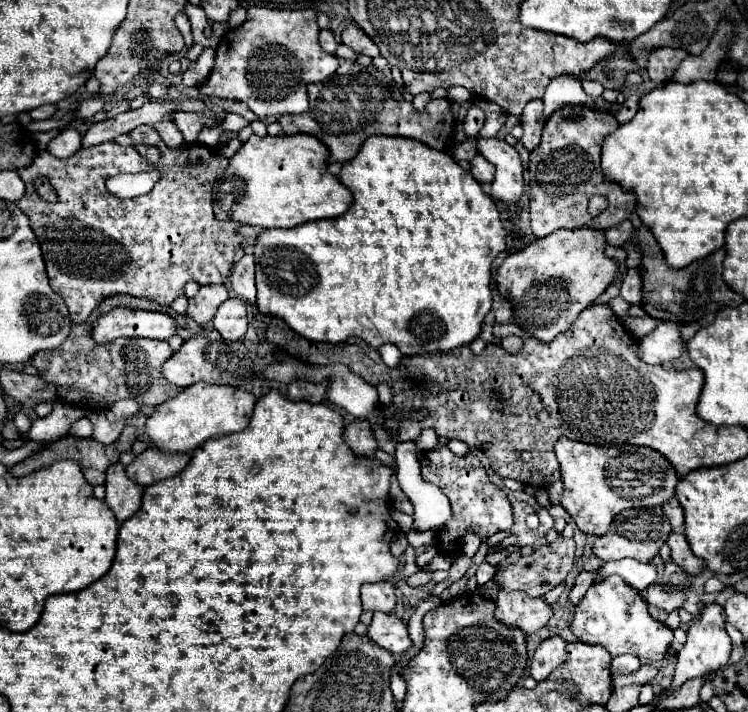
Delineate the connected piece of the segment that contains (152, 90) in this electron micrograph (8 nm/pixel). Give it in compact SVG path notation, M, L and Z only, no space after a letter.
M157 81L149 83L149 87L147 87L147 95L155 101L163 101L167 97L167 91L169 91L169 87L163 83L157 83Z

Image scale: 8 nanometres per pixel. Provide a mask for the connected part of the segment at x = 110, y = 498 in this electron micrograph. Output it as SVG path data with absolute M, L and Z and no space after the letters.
M115 463L107 469L105 489L107 489L105 503L111 507L119 523L127 521L139 509L143 487L125 475L125 467L121 463Z

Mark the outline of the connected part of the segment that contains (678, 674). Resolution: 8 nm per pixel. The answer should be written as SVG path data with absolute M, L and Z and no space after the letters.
M707 605L699 617L699 621L691 623L691 629L687 631L687 643L685 647L677 653L677 667L673 675L671 689L681 687L685 681L697 677L697 675L707 675L711 671L717 671L729 663L729 653L731 653L731 639L725 631L725 617L721 605Z

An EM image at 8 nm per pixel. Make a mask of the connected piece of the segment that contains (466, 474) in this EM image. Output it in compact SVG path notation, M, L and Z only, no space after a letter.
M435 445L433 449L421 453L421 475L425 477L425 481L437 485L451 501L453 517L439 529L437 539L437 549L441 553L459 553L467 531L473 531L481 539L487 539L497 531L511 529L513 511L507 501L507 495L503 489L493 485L489 477L485 477L485 469L473 453L468 453L467 457L457 457L455 453L451 453L449 447Z

